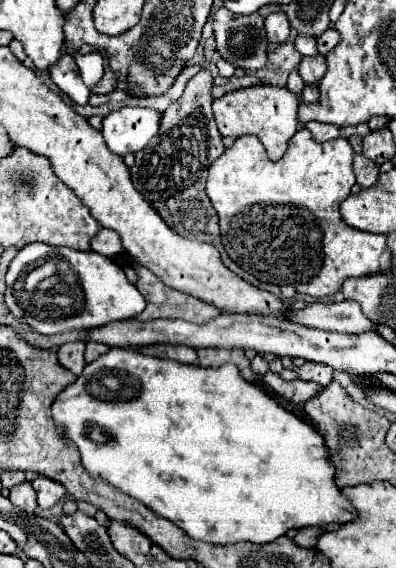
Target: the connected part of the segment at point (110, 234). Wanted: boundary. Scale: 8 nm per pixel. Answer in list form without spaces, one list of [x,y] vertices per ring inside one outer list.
[[[101,229],[93,239],[91,239],[91,249],[99,255],[105,255],[105,257],[113,257],[117,253],[123,251],[121,247],[121,241],[119,241],[119,235],[111,229]]]

